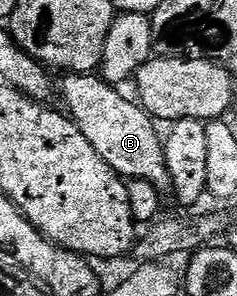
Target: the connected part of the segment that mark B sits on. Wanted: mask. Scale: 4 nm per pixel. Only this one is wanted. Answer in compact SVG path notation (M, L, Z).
M67 74L63 79L63 100L67 103L66 111L69 113L76 126L89 138L89 146L105 158L105 162L111 169L127 180L148 180L160 194L171 192L171 178L165 164L163 153L163 140L161 132L158 132L156 121L143 111L142 107L134 99L126 100L118 87L112 86L99 74Z

